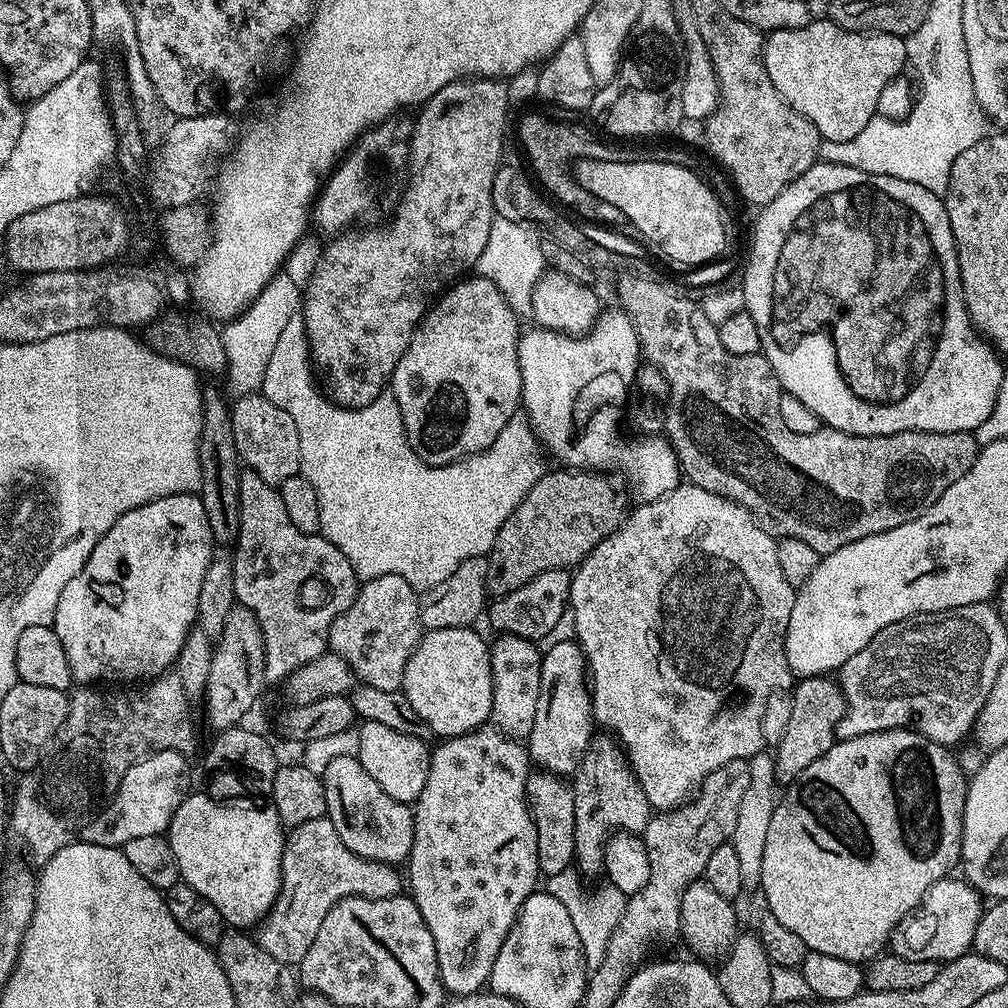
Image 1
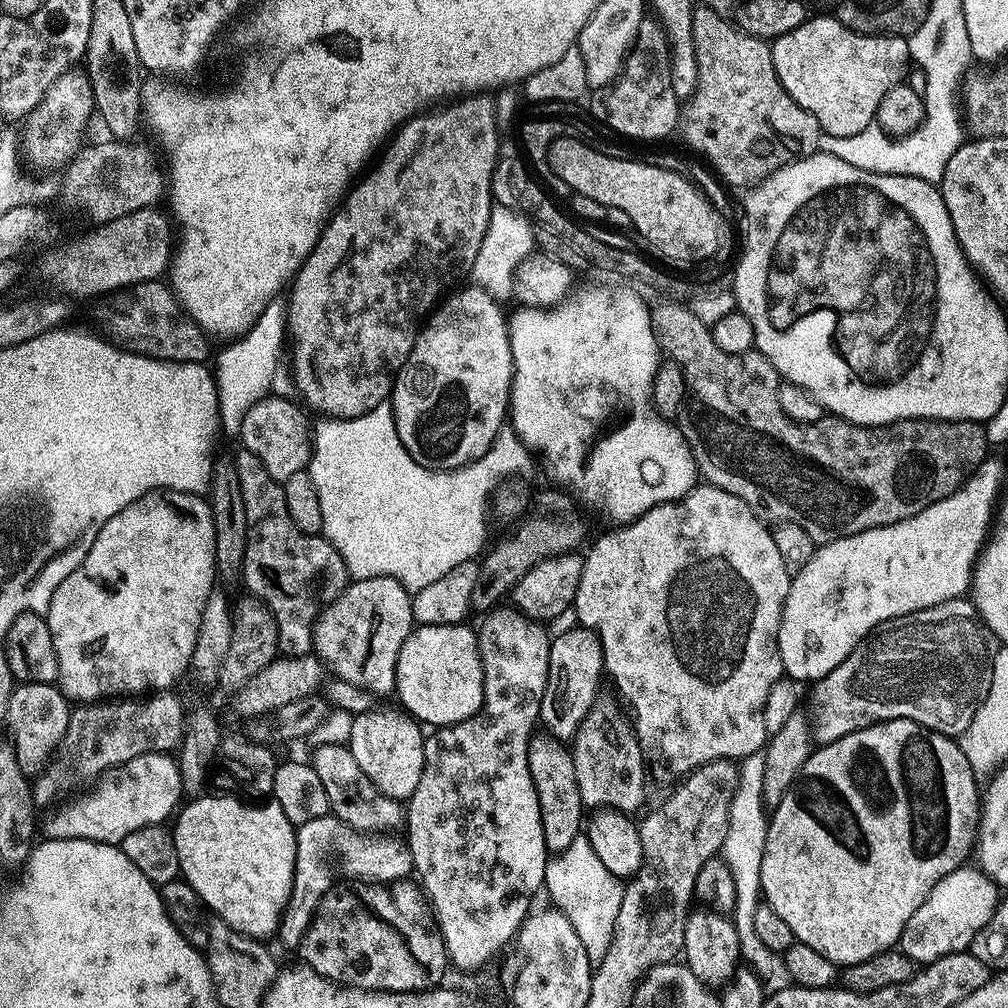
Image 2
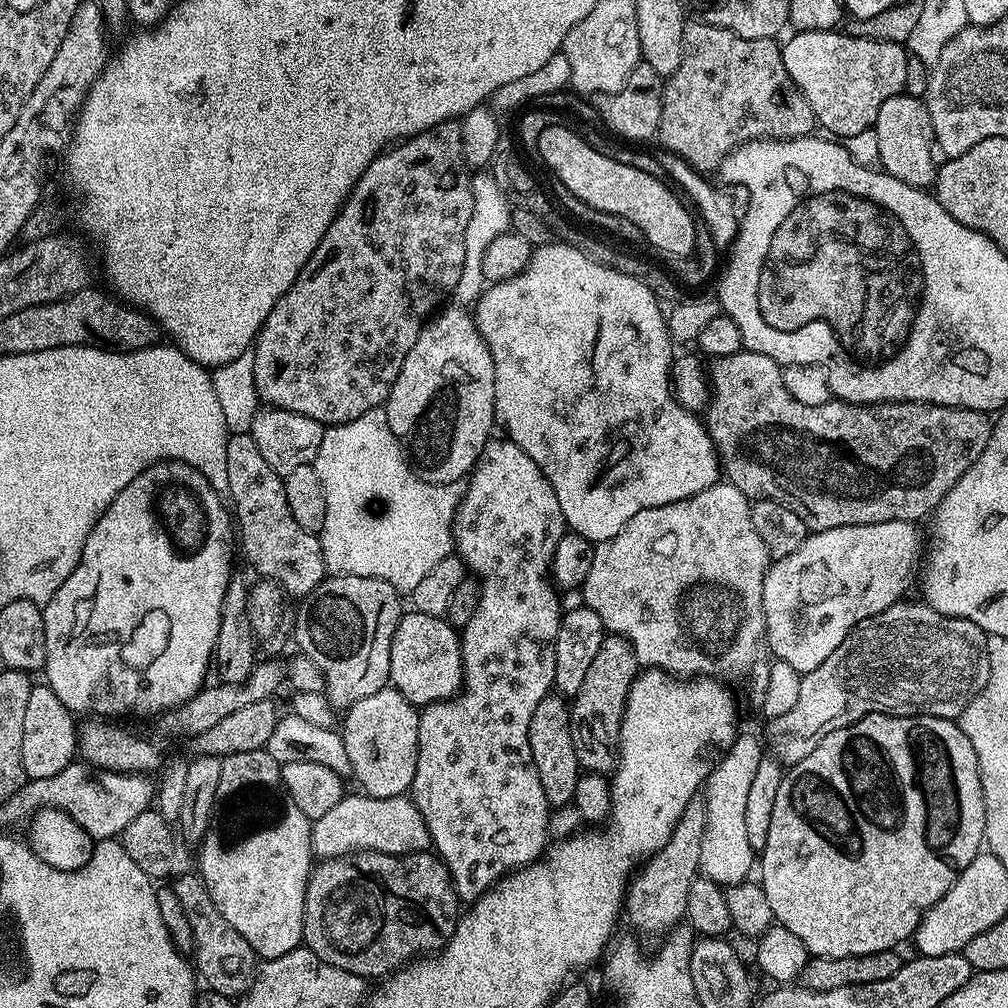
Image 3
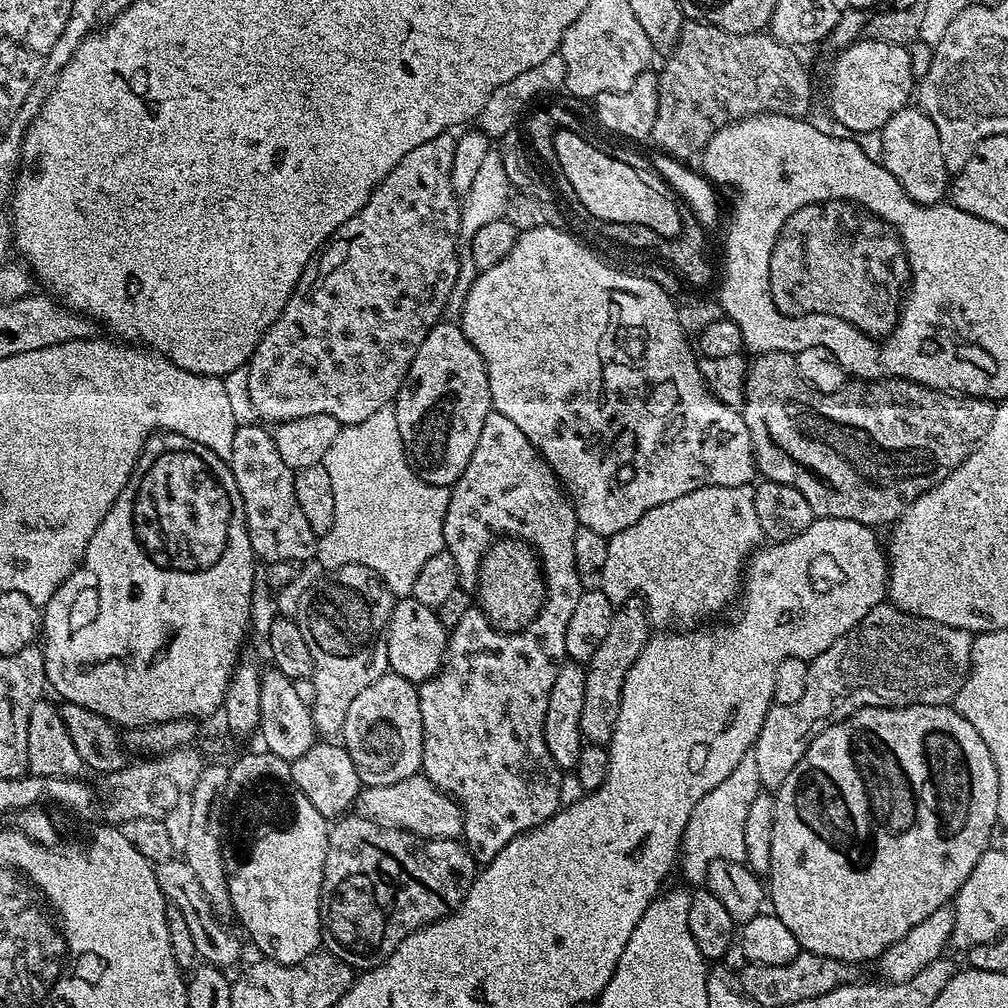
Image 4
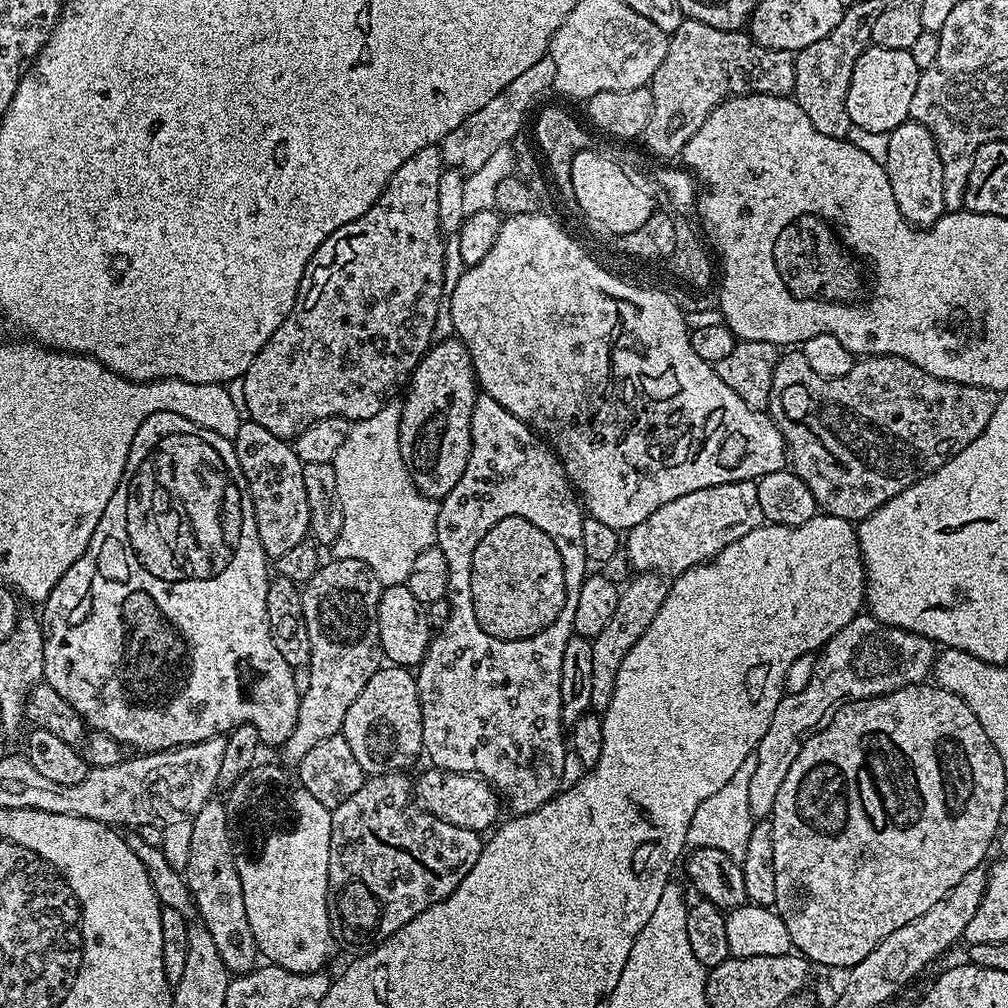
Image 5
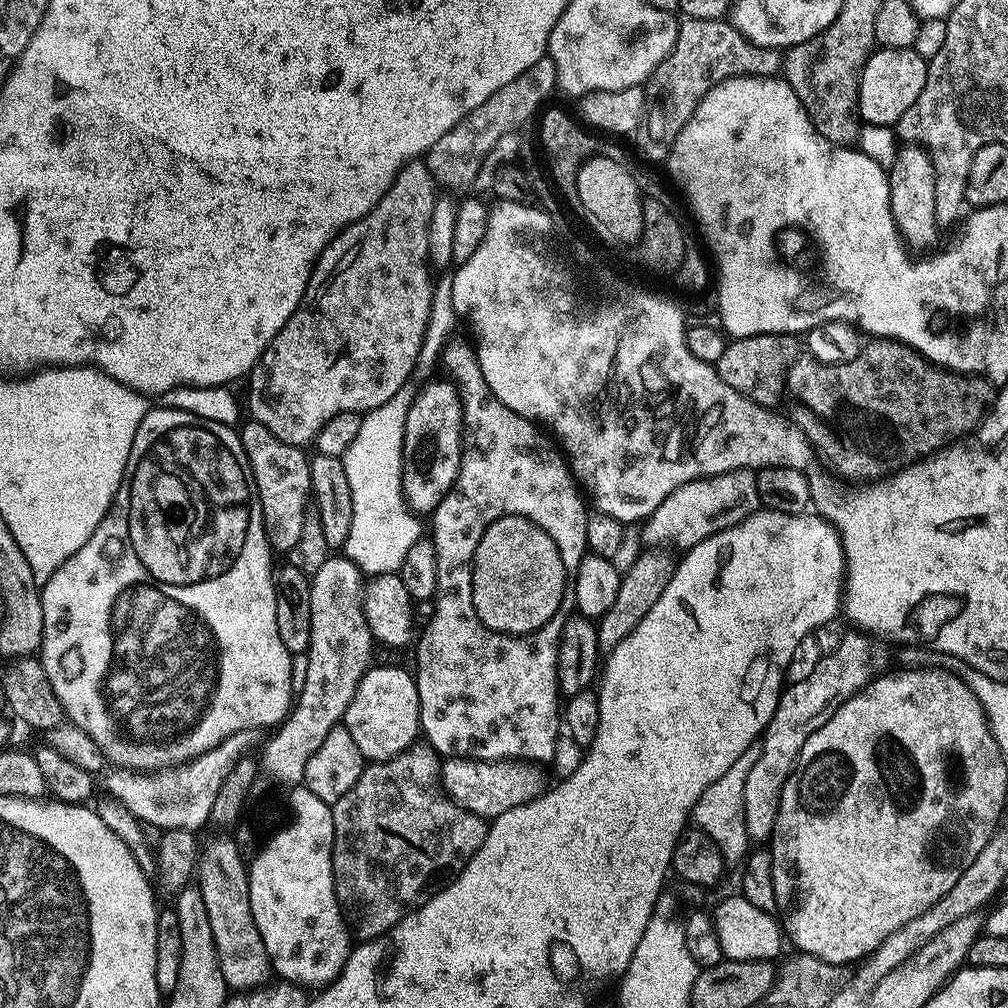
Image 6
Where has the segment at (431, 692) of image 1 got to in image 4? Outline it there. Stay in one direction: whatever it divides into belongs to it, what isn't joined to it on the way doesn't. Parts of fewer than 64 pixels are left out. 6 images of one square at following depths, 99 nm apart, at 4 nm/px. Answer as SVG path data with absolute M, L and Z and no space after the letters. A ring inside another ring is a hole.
M410 594L397 599L388 619L389 669L414 685L423 684L431 676L439 674L440 667L444 665L444 656L448 652L448 633L449 629L438 622L436 609L422 606L422 602L418 602Z

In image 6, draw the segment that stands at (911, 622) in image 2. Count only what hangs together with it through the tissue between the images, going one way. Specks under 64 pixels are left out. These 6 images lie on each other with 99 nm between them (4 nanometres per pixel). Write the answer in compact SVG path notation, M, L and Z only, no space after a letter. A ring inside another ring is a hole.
M848 630L840 640L840 645L832 653L821 655L818 666L814 666L814 674L810 678L802 678L802 682L788 684L780 693L780 701L770 718L768 727L764 729L760 744L760 757L754 762L750 775L746 777L746 790L742 790L744 799L744 817L746 818L746 834L753 845L760 846L771 841L772 831L778 822L778 810L782 790L792 773L792 767L800 757L802 746L806 746L806 738L814 734L831 718L834 705L848 700L855 692L859 692L873 679L876 668L876 652L872 649L873 641L857 631Z

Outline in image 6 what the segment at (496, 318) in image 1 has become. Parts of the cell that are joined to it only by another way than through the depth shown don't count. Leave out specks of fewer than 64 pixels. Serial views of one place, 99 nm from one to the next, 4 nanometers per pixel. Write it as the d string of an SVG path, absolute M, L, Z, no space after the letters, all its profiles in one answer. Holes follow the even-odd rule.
M443 383L421 387L410 406L410 414L406 414L402 486L404 502L416 514L435 512L444 495L455 484L460 469L463 423L460 397L449 383Z

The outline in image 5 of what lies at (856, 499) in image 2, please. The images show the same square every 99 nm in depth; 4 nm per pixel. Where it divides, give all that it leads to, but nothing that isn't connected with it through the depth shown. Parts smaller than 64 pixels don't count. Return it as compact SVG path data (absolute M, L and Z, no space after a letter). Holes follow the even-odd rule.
M803 351L785 352L788 353L777 359L772 375L773 393L784 392L785 406L804 412L807 431L813 437L824 436L824 444L832 448L827 456L838 456L844 464L848 464L848 468L856 468L856 476L860 476L860 480L868 480L868 484L872 484L872 492L876 492L876 500L883 502L902 494L902 490L923 476L939 472L951 456L958 454L958 450L970 446L970 442L986 430L986 422L996 416L1000 401L999 395L988 388L934 378L906 358L866 356L853 363L850 374L827 380L810 370Z

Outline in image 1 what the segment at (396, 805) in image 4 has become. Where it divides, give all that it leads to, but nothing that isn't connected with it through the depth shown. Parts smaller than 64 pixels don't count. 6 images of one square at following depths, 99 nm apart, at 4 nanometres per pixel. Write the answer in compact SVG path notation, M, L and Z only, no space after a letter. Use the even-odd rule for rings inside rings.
M325 818L300 824L287 837L280 867L280 893L260 921L260 933L254 936L262 950L282 966L299 965L306 950L310 950L310 942L314 942L314 934L318 934L318 926L322 926L322 918L342 898L390 898L401 891L402 876L393 865L363 860L348 849L343 839L336 840L332 831L331 819Z

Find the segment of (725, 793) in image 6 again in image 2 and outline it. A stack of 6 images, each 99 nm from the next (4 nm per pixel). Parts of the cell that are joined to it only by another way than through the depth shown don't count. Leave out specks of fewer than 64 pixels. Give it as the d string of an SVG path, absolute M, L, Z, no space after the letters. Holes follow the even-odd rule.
M763 751L755 752L749 756L743 757L738 764L738 775L736 777L736 788L733 790L732 800L728 806L728 829L726 830L724 844L722 847L722 859L728 865L730 874L734 878L736 887L736 906L739 911L735 913L734 923L736 933L738 934L740 959L743 965L751 970L753 975L760 982L763 988L764 996L773 996L778 990L782 990L790 984L788 971L784 966L783 957L776 953L758 936L754 931L754 911L762 902L762 893L760 890L760 871L762 870L762 854L766 846L766 834L768 833L769 817L765 814L764 799L762 798L762 770L764 769Z

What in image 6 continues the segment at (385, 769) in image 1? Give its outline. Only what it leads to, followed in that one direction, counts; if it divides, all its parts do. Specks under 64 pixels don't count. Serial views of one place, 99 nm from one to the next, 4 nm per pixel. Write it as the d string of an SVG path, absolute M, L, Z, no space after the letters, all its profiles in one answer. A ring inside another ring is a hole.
M369 667L358 682L354 698L344 715L342 727L350 730L350 738L354 738L358 750L362 750L365 761L393 760L421 735L420 699L415 675L402 668Z

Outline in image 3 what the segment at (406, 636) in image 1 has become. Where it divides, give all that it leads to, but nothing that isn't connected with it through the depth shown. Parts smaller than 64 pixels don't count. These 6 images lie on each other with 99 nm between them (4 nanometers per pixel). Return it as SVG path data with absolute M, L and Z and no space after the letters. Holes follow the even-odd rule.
M332 574L320 585L303 597L300 613L296 616L296 640L300 643L299 651L316 661L324 675L324 692L336 710L347 710L354 702L378 694L389 683L390 646L394 630L402 615L400 608L401 593L390 582L373 576L345 576Z

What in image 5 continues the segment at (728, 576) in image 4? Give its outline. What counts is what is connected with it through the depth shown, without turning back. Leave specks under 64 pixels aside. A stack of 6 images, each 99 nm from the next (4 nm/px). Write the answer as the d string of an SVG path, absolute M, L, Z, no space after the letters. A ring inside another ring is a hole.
M739 480L694 490L658 506L650 518L627 529L622 552L636 572L657 572L665 578L675 578L694 566L714 560L730 542L750 534L765 523L762 506L758 506L756 481Z

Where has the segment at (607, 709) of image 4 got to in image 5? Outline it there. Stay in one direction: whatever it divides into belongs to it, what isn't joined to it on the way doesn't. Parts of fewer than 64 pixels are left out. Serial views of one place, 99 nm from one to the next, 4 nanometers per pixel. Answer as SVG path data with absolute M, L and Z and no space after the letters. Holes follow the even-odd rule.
M636 572L621 587L618 606L610 617L610 623L592 641L593 672L590 681L590 702L592 708L603 710L610 706L610 698L614 698L614 682L618 678L618 666L622 666L622 658L630 654L630 646L646 634L646 626L654 622L654 614L662 610L662 602L666 602L666 594L670 587L665 577L657 572Z

